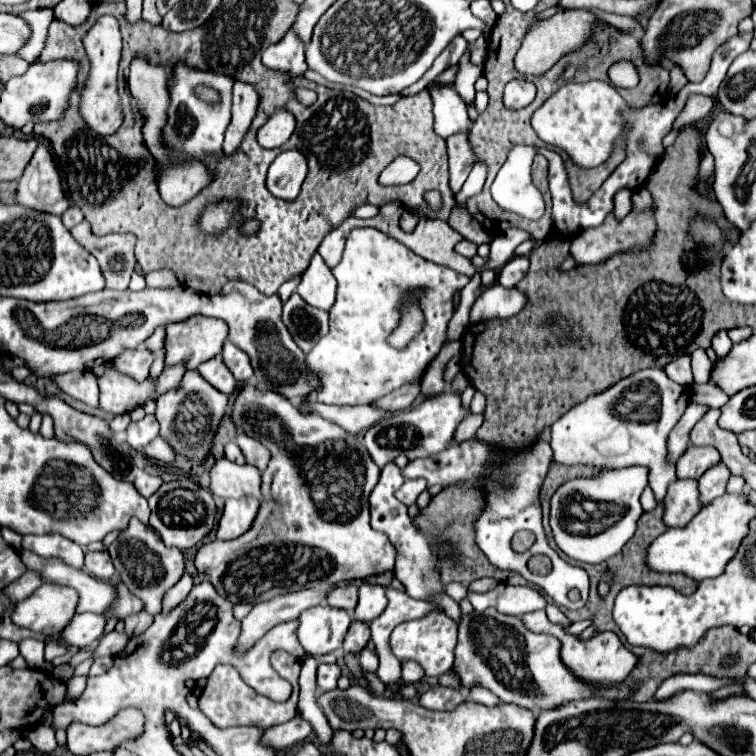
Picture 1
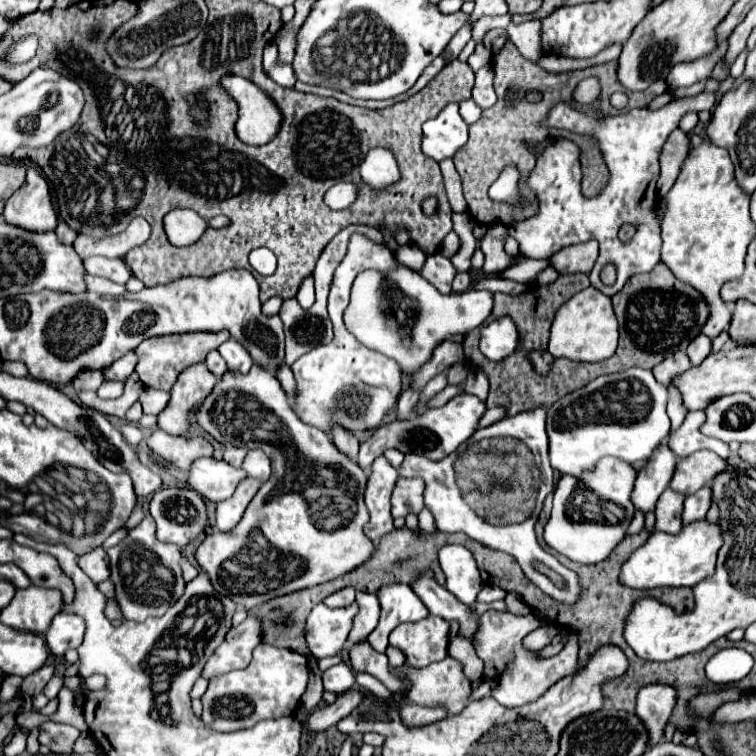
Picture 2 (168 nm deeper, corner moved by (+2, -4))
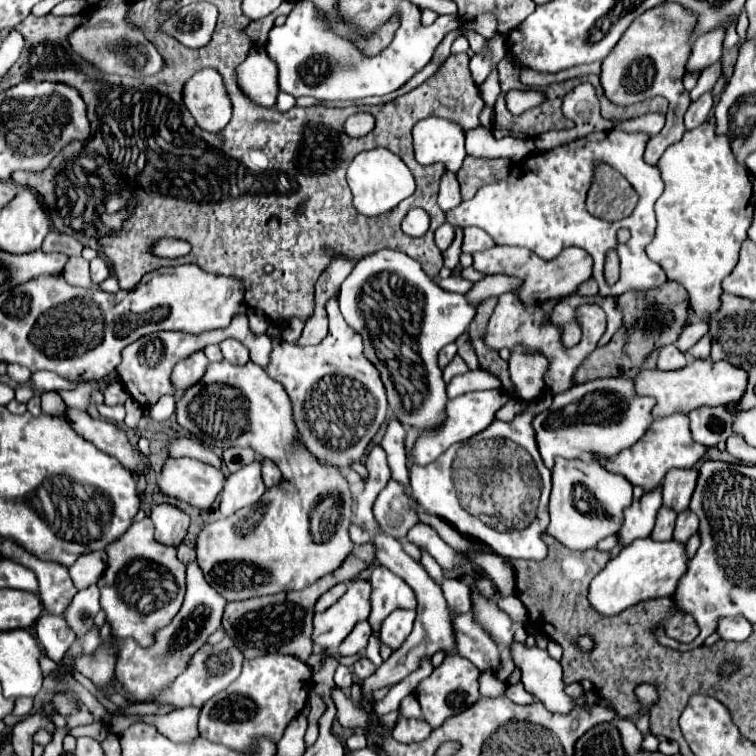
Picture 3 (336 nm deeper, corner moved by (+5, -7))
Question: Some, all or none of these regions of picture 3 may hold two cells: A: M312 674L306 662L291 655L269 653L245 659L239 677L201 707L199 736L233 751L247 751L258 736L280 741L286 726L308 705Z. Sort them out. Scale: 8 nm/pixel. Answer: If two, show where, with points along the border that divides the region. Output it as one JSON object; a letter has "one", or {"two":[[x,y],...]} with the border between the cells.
{"A":"one"}

